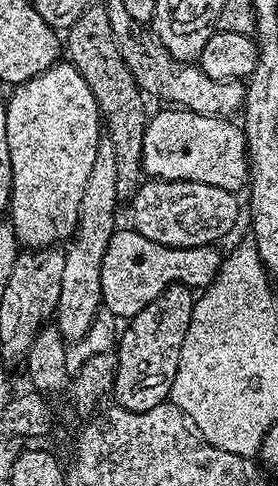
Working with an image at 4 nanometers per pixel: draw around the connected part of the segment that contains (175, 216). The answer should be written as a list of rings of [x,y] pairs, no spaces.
[[[148,179],[140,186],[140,190],[136,192],[136,196],[132,198],[130,202],[130,208],[132,208],[132,221],[136,232],[146,235],[146,239],[150,239],[154,243],[159,245],[169,245],[175,249],[193,249],[199,245],[211,245],[219,242],[219,237],[224,237],[232,228],[236,225],[236,220],[242,217],[242,205],[236,202],[237,194],[231,189],[223,189],[222,187],[210,187],[206,183],[194,183],[193,181],[157,181],[155,179]]]

